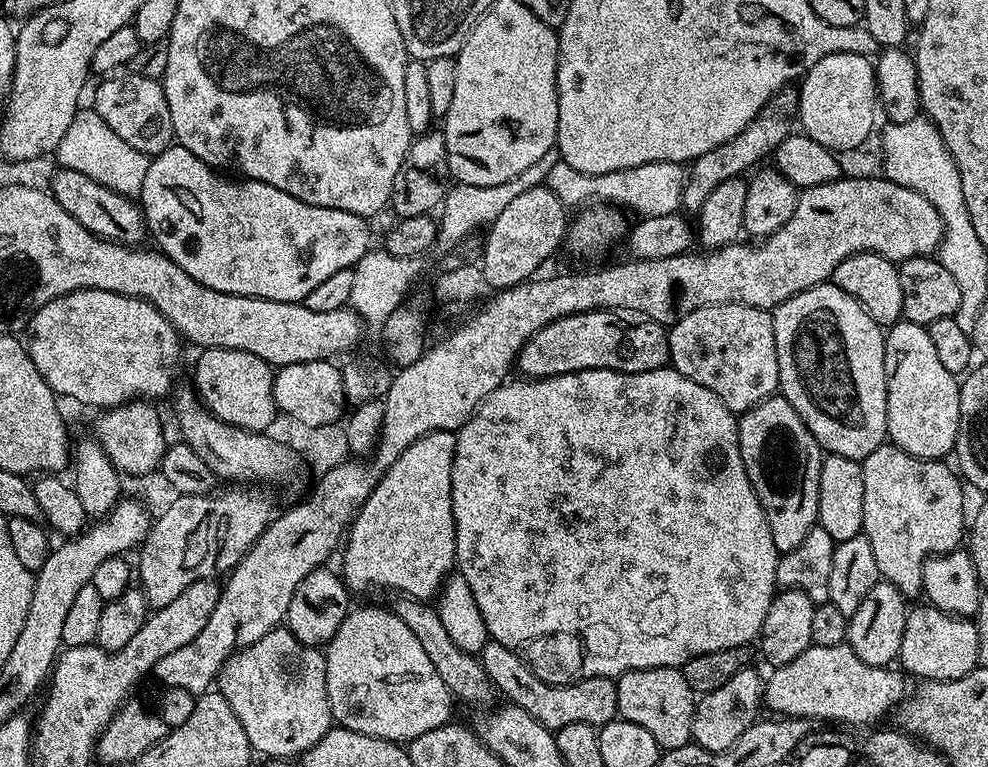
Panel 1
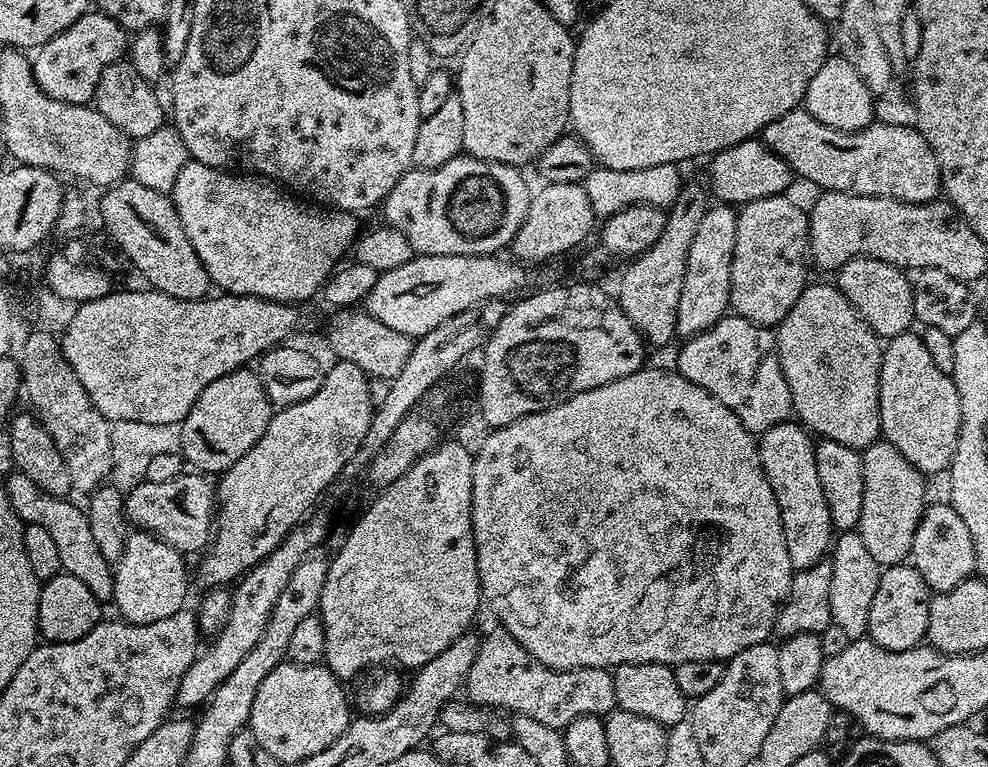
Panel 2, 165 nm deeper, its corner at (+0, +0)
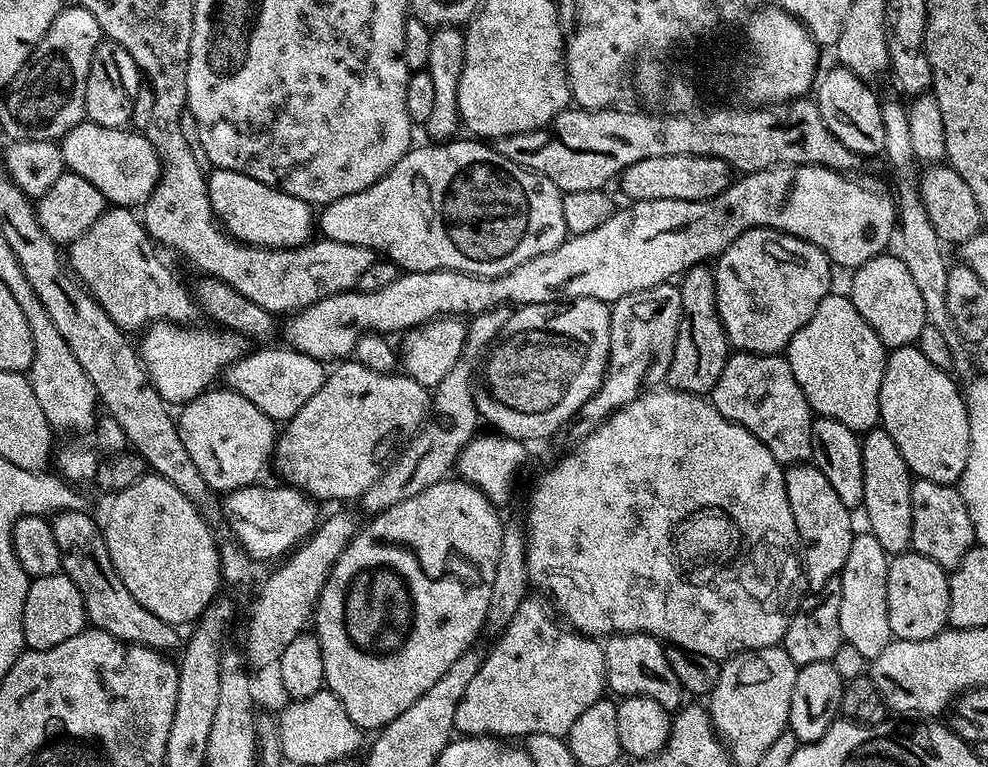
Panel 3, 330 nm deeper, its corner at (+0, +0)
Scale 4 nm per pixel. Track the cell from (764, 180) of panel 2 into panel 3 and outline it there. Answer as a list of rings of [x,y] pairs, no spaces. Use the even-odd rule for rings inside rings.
[[[679,156],[678,158],[645,158],[643,162],[634,162],[625,172],[620,173],[618,185],[628,195],[629,201],[657,200],[674,198],[675,200],[712,200],[722,190],[734,182],[733,169],[726,162],[709,156]]]

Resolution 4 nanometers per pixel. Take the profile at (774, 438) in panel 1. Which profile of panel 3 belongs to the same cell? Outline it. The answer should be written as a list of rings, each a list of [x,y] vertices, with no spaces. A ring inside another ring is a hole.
[[[805,462],[793,464],[784,473],[786,482],[786,498],[790,498],[790,510],[794,514],[794,526],[800,539],[800,562],[804,566],[804,582],[812,592],[820,592],[830,582],[830,578],[839,576],[846,566],[846,557],[850,554],[850,542],[854,535],[852,528],[853,513],[838,498],[838,493],[830,487],[830,481],[818,470],[815,464]]]

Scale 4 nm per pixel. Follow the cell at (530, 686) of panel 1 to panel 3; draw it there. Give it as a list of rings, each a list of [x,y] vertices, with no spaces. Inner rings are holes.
[[[532,599],[522,601],[514,618],[510,618],[504,631],[495,637],[496,645],[486,652],[478,674],[474,674],[470,686],[466,686],[466,694],[462,694],[452,722],[457,733],[465,737],[523,738],[530,734],[567,737],[575,720],[605,695],[603,643],[599,639],[582,636],[563,623],[555,624],[553,613]]]

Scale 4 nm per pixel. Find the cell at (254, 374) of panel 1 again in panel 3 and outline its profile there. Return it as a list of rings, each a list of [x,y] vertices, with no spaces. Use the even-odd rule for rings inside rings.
[[[220,386],[203,392],[183,405],[178,412],[178,427],[182,446],[190,454],[198,474],[217,494],[227,494],[255,484],[261,478],[264,467],[269,467],[270,457],[278,439],[277,421],[271,420],[250,398],[228,391]],[[217,391],[217,392],[216,392]]]

